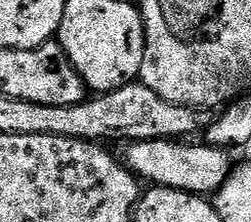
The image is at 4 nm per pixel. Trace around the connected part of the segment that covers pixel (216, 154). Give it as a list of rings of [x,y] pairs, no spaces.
[[[162,140],[159,142],[134,142],[123,154],[123,161],[138,179],[153,186],[170,186],[185,190],[188,194],[212,195],[228,180],[231,173],[228,149],[219,146],[185,146],[181,140]]]

